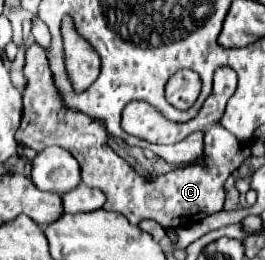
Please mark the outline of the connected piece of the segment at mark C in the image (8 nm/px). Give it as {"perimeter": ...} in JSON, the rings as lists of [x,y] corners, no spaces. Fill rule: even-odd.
{"perimeter":[[[35,43],[25,54],[24,73],[27,77],[26,88],[22,92],[24,116],[16,132],[16,140],[36,152],[48,146],[60,146],[68,150],[80,164],[80,176],[86,186],[100,188],[106,194],[106,210],[120,212],[130,224],[140,224],[142,220],[156,220],[164,230],[174,230],[180,226],[196,224],[210,214],[224,208],[224,182],[226,178],[246,160],[248,150],[240,146],[236,136],[232,136],[220,124],[220,116],[226,108],[228,98],[236,90],[236,72],[228,66],[214,72],[214,90],[204,102],[200,114],[194,118],[196,130],[204,132],[204,160],[201,164],[190,164],[176,168],[156,180],[146,180],[138,176],[122,158],[118,158],[108,146],[109,134],[102,121],[72,108],[64,108],[60,94],[52,79],[45,50]]]}

